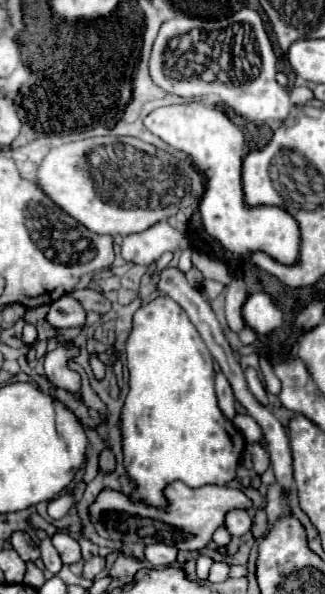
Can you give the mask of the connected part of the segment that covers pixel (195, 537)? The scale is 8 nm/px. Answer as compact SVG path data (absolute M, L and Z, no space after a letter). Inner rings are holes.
M181 481L169 483L165 487L167 507L151 507L143 501L133 501L131 495L115 489L103 489L97 499L89 507L89 521L93 523L95 531L111 541L123 543L165 543L183 551L201 551L213 537L213 531L223 525L225 513L229 509L251 507L251 501L239 489L219 487L219 485L205 485L199 489L191 489Z

